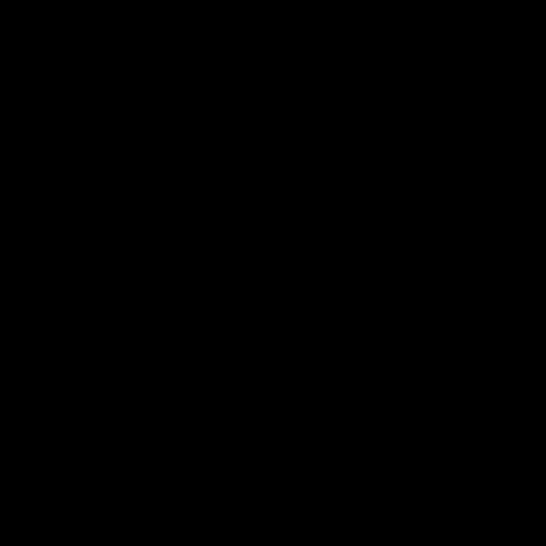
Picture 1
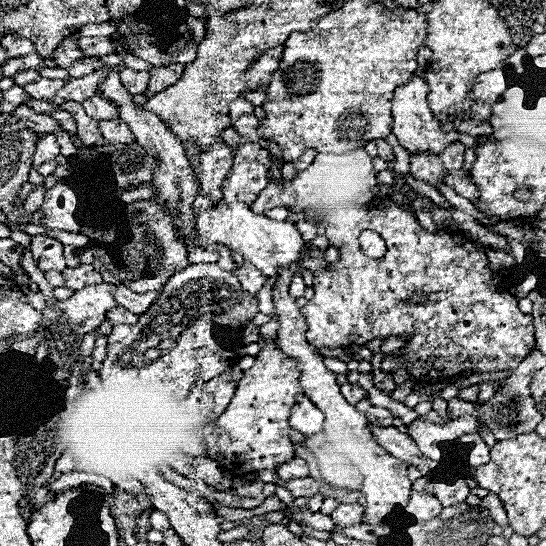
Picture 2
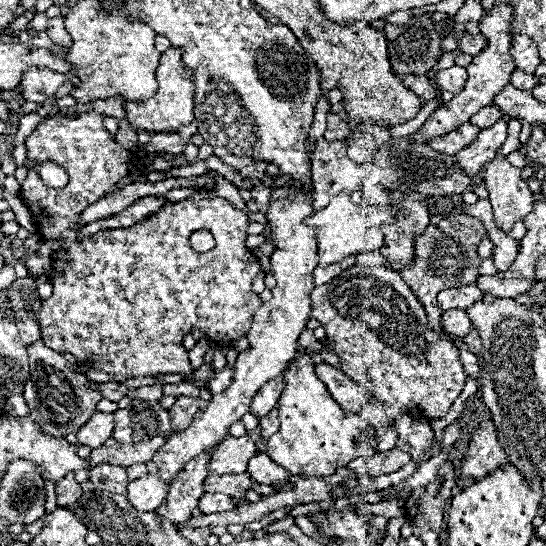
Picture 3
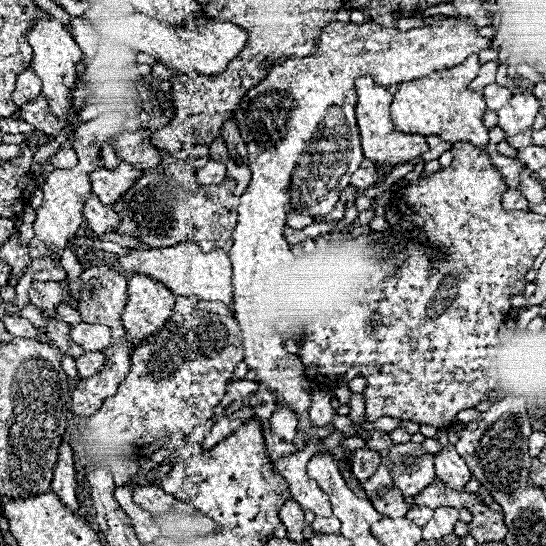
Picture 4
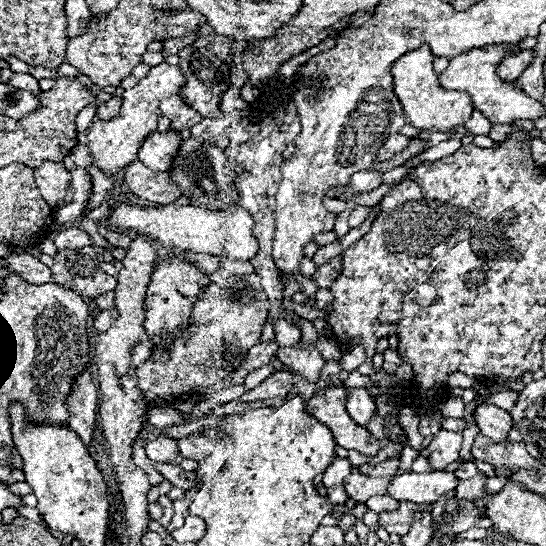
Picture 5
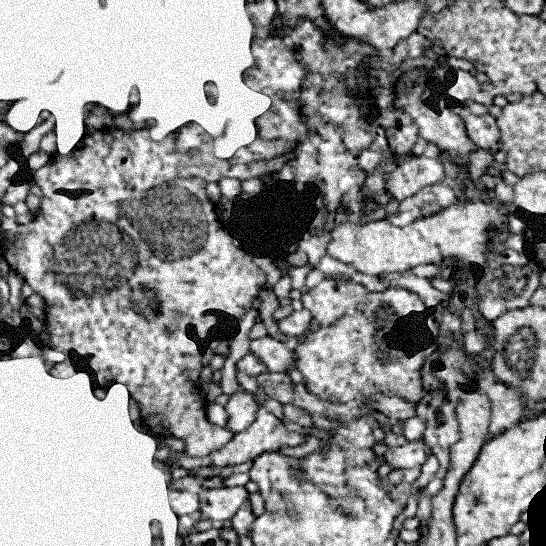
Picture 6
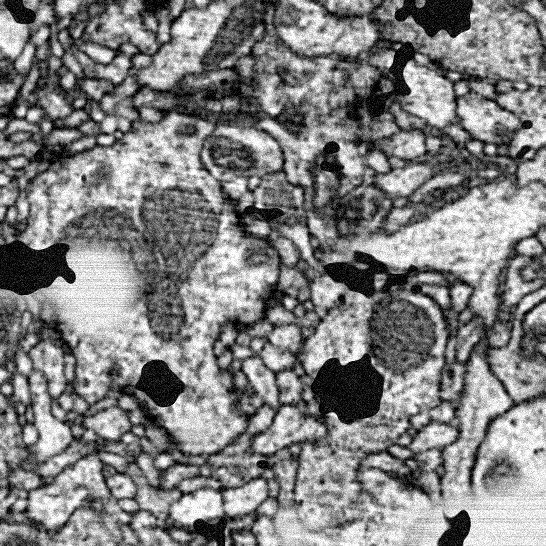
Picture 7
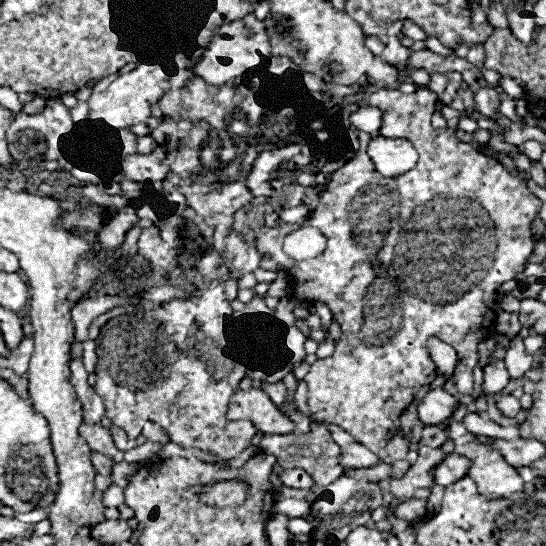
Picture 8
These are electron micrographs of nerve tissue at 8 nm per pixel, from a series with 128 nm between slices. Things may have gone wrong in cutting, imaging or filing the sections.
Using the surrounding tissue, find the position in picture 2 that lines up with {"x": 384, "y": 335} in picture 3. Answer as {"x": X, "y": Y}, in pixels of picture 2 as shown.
{"x": 184, "y": 336}

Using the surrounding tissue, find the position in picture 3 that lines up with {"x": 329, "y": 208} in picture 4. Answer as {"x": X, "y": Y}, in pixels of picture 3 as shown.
{"x": 225, "y": 168}

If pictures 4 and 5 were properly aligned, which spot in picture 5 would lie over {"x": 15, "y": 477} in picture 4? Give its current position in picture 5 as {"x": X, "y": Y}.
{"x": 38, "y": 424}

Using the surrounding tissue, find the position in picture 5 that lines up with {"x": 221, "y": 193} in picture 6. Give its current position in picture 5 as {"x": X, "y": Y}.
{"x": 363, "y": 199}

